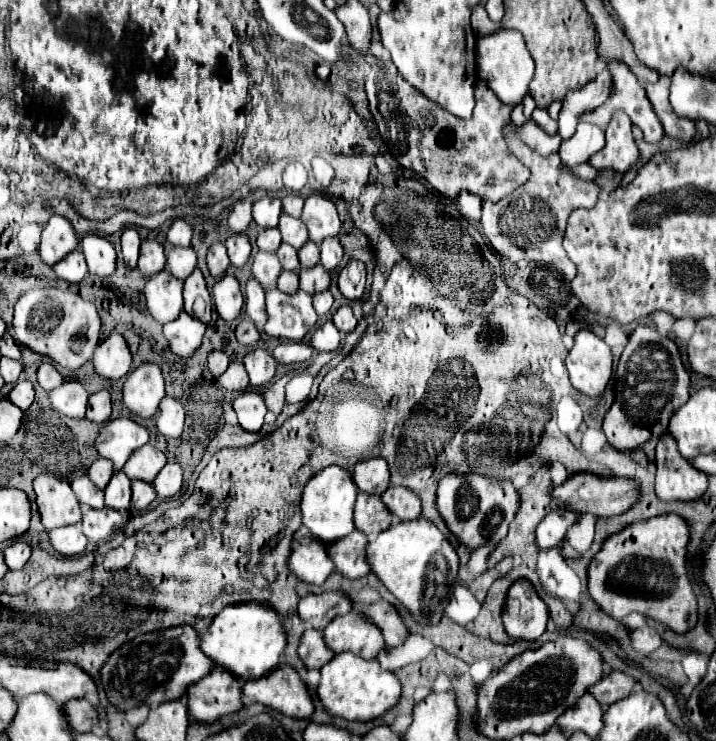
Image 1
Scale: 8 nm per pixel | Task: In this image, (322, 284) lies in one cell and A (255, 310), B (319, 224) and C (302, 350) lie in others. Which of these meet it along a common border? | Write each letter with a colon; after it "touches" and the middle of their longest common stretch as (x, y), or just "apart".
A: apart
B: apart
C: apart

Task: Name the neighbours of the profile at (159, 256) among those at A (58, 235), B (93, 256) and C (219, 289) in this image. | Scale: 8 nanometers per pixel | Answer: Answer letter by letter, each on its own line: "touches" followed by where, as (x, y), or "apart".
A: apart
B: apart
C: apart

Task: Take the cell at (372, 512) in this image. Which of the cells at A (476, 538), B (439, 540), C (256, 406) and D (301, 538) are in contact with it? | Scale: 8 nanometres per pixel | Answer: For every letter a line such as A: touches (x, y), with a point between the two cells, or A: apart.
A: apart
B: touches (382, 530)
C: apart
D: apart

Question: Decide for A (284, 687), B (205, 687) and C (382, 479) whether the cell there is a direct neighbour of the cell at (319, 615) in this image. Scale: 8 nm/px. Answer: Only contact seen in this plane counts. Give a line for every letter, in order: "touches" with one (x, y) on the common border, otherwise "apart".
A: apart
B: apart
C: apart

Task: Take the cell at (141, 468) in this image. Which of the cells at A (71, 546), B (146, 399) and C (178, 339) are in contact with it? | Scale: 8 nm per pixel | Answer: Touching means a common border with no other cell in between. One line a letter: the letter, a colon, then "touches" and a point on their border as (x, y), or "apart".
A: apart
B: apart
C: apart

